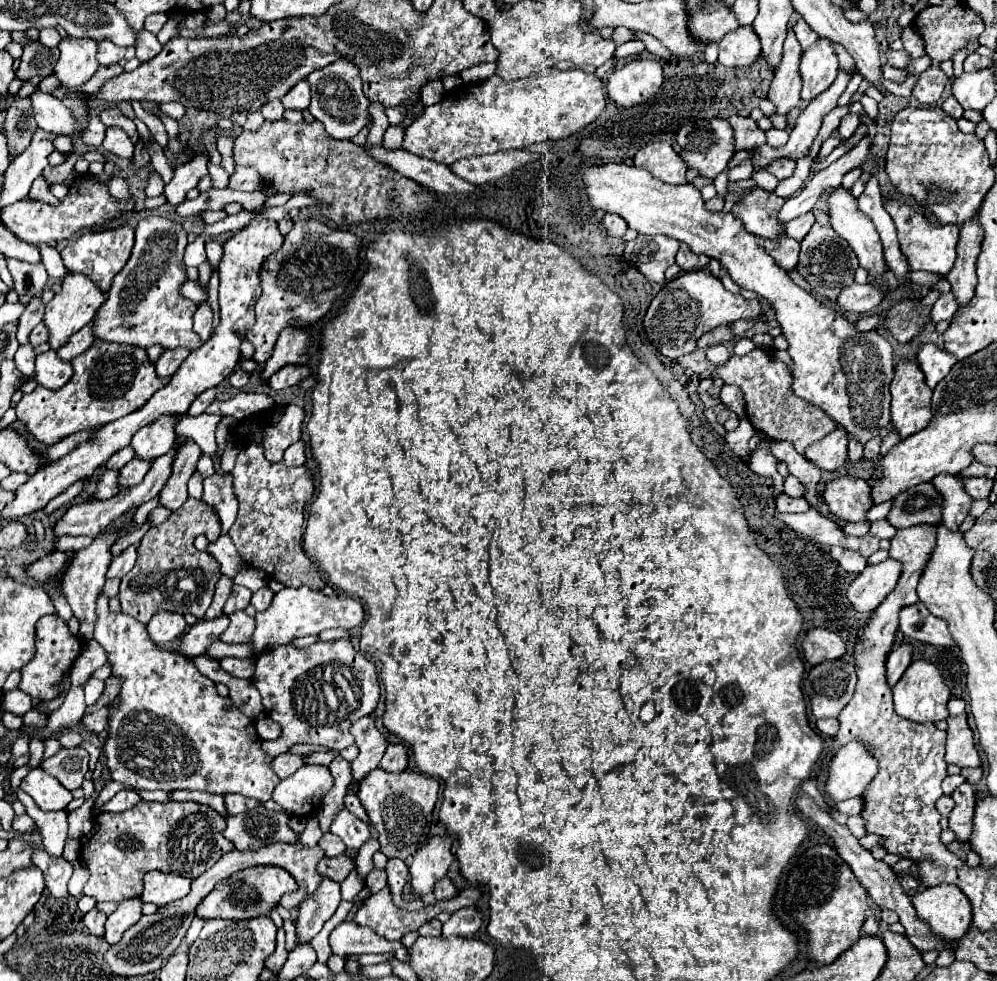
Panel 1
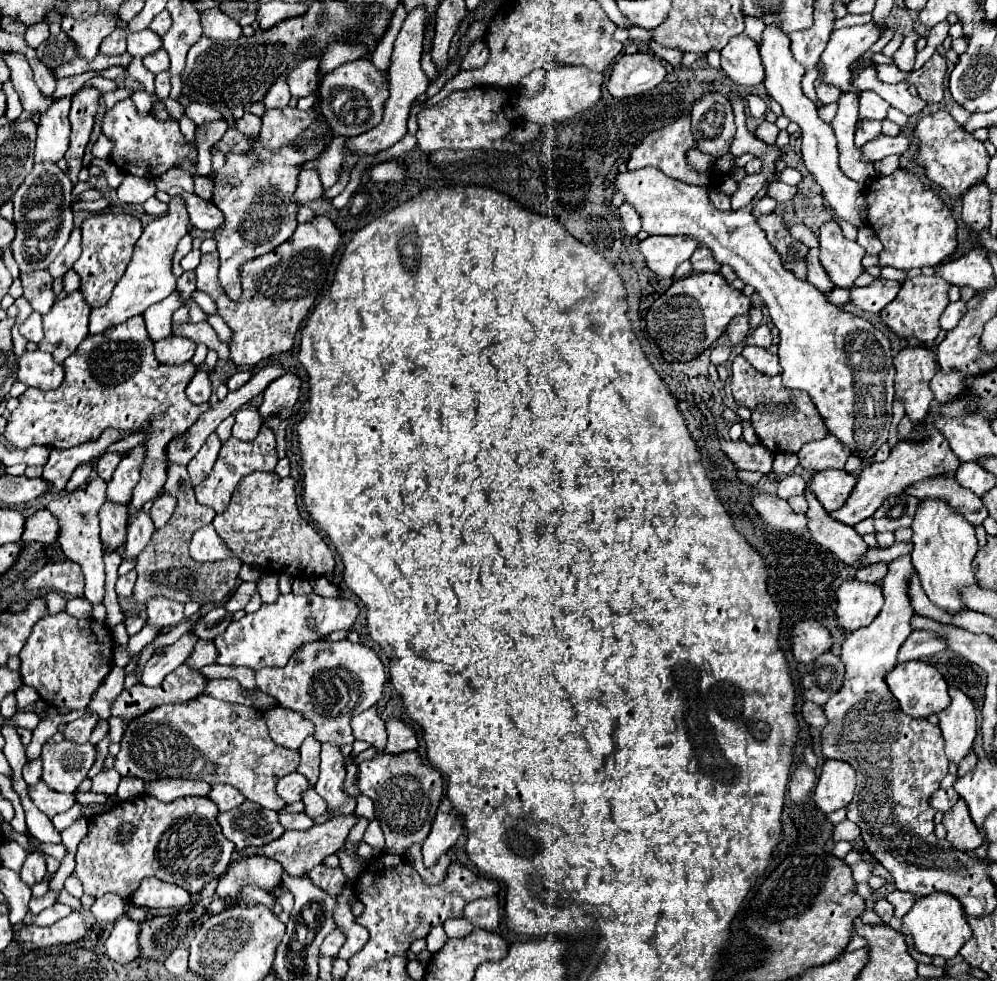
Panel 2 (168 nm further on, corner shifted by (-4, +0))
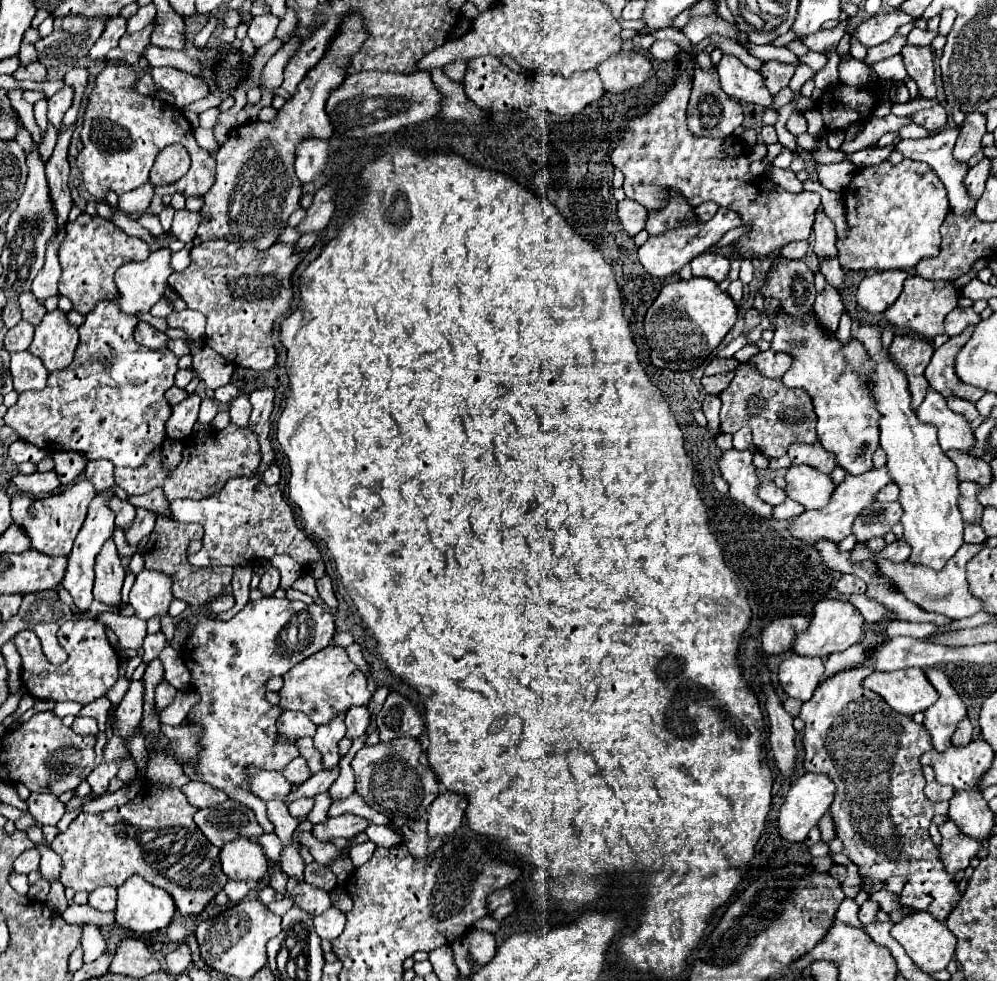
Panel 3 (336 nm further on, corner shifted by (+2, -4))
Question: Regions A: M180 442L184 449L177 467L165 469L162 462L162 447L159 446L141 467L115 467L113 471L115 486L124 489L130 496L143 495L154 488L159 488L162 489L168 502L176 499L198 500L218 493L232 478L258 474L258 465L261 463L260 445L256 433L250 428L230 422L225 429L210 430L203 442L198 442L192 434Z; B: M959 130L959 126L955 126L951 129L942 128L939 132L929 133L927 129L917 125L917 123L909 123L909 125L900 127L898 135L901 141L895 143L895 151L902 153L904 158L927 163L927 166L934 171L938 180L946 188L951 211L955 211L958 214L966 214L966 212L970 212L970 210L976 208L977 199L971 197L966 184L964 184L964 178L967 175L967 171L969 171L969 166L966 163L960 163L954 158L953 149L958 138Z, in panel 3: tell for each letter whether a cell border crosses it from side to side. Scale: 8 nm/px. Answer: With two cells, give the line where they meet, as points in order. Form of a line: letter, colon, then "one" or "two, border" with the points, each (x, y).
A: one
B: two, border (930, 133), (923, 138), (901, 140)

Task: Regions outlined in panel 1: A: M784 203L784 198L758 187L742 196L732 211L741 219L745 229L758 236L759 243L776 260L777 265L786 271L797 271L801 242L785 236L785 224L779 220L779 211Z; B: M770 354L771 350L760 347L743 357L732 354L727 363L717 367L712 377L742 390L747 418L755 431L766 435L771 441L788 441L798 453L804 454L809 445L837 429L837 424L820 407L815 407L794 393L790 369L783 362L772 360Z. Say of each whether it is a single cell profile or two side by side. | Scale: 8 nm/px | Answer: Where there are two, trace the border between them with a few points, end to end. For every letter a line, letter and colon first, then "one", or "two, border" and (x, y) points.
A: two, border (784, 236), (779, 239), (758, 237)
B: one

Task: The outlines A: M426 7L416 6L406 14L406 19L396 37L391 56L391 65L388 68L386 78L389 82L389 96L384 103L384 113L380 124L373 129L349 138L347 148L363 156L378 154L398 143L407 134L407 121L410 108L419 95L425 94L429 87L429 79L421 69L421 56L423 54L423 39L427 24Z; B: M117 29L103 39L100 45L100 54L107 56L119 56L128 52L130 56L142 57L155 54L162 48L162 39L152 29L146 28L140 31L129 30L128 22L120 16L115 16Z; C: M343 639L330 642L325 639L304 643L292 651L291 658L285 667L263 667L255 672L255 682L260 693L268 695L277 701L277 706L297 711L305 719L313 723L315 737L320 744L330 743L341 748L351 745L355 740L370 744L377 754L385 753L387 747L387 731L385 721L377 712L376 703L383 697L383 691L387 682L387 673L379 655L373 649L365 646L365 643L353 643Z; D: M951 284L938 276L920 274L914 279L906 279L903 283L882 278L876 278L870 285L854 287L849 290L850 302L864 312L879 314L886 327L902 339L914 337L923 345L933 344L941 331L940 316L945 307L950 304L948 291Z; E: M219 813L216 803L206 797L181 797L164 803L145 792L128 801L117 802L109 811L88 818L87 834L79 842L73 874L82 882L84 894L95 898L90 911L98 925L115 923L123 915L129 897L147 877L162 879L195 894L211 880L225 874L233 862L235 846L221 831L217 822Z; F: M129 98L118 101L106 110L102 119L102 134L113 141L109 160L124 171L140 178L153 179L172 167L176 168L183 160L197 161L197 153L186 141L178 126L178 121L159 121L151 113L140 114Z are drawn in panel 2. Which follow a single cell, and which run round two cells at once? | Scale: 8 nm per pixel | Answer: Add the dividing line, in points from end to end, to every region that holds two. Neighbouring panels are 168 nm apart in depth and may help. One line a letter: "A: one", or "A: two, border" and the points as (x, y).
A: one
B: two, border (117, 28), (120, 27), (126, 36), (127, 51)
C: two, border (375, 707), (373, 705), (351, 718), (350, 725), (355, 739)
D: two, border (901, 283), (897, 295), (879, 314)
E: two, border (95, 899), (107, 892), (114, 892), (127, 901)
F: one

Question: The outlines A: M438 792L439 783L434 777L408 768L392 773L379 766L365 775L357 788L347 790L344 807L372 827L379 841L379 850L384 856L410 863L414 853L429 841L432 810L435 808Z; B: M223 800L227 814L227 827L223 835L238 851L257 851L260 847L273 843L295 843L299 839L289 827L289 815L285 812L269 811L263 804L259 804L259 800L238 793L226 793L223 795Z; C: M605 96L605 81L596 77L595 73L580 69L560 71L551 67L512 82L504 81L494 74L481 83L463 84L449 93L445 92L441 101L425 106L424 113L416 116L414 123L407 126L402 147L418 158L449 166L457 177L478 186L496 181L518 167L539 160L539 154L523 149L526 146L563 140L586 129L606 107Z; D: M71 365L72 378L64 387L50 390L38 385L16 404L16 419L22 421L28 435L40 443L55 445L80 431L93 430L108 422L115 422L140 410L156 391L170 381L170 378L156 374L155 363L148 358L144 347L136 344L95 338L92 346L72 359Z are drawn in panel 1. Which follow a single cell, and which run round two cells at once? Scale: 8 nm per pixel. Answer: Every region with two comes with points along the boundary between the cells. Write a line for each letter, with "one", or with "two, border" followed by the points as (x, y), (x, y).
A: two, border (357, 788), (357, 798), (363, 806), (370, 824)
B: two, border (259, 804), (237, 814), (227, 816)
C: two, border (523, 149), (509, 148), (485, 155), (466, 156), (458, 158), (449, 166)
D: one

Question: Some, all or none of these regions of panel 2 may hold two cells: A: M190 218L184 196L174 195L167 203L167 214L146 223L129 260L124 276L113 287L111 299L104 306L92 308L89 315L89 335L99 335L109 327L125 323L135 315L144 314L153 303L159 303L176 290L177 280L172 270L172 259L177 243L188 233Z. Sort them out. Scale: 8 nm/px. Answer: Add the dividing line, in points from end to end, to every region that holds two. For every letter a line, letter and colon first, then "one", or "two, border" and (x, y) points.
A: one

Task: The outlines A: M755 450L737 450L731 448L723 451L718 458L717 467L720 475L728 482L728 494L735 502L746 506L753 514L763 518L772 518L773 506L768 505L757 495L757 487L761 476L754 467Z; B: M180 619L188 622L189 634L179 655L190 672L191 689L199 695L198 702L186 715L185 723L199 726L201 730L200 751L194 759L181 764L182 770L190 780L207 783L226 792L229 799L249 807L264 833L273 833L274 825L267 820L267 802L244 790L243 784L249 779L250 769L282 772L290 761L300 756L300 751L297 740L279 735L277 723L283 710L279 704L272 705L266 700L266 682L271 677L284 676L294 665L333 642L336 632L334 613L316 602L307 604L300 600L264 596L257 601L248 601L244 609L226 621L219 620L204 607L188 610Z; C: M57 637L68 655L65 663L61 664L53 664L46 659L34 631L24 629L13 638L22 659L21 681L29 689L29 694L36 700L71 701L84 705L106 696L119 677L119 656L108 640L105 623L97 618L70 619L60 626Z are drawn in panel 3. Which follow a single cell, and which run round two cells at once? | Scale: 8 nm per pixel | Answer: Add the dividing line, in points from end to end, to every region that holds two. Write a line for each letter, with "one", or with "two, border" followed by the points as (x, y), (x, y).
A: one
B: one
C: one

